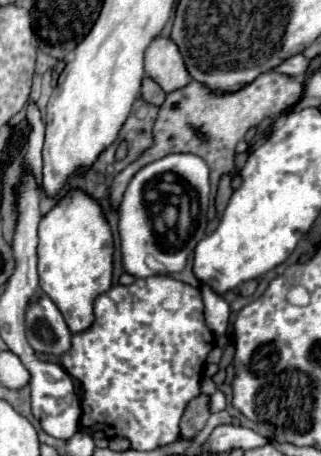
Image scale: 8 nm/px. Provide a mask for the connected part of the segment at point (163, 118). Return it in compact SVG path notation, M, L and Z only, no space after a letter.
M269 70L261 76L257 76L251 84L235 90L235 92L213 92L207 84L191 80L185 88L167 94L165 104L161 104L159 110L159 118L155 122L155 142L151 148L147 148L135 162L131 162L123 172L117 174L117 178L113 180L111 186L111 202L113 206L119 206L121 196L133 176L133 172L137 172L137 168L143 168L145 164L159 160L161 156L173 154L173 152L193 152L189 150L191 144L167 144L167 138L173 136L173 132L177 128L199 128L203 134L209 136L209 142L199 140L195 144L195 154L201 156L209 168L211 168L211 188L213 192L217 190L217 180L221 174L231 172L233 170L233 158L235 158L235 146L243 140L245 132L257 124L261 124L263 118L267 116L281 116L285 114L289 108L293 108L293 104L299 102L303 94L303 84L287 74L279 74L275 70Z

